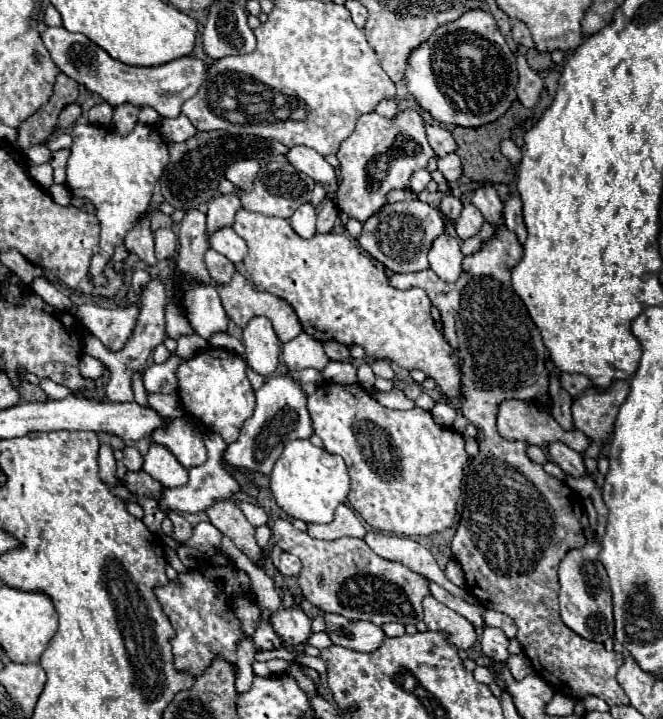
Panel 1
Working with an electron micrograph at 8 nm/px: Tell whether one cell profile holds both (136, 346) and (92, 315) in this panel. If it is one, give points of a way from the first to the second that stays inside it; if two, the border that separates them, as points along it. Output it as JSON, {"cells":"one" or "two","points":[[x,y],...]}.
{"cells":"two","points":[[88,333],[96,336],[100,342],[104,343],[108,350],[123,350],[125,343],[135,330],[135,325],[139,318],[139,306]]}

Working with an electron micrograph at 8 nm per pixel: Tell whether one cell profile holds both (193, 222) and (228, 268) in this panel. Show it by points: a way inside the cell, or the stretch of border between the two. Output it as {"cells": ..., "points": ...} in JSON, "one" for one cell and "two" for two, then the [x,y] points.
{"cells":"two","points":[[211,247],[204,256],[204,262],[205,265],[208,267],[209,277],[211,277],[213,283]]}

